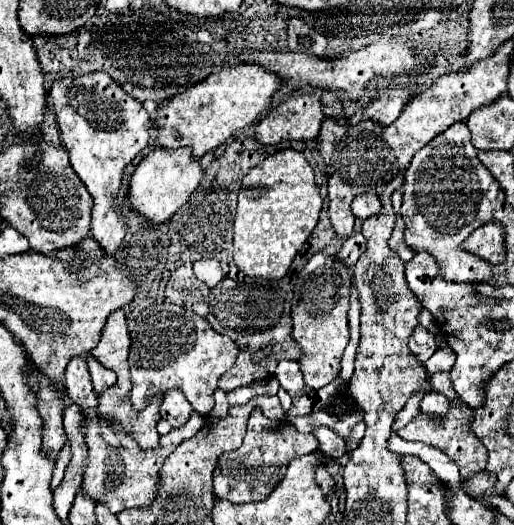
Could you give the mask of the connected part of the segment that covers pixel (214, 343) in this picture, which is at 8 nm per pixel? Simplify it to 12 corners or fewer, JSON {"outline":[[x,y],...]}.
{"outline":[[177,305],[131,333],[131,403],[181,389],[213,409],[237,345]]}

